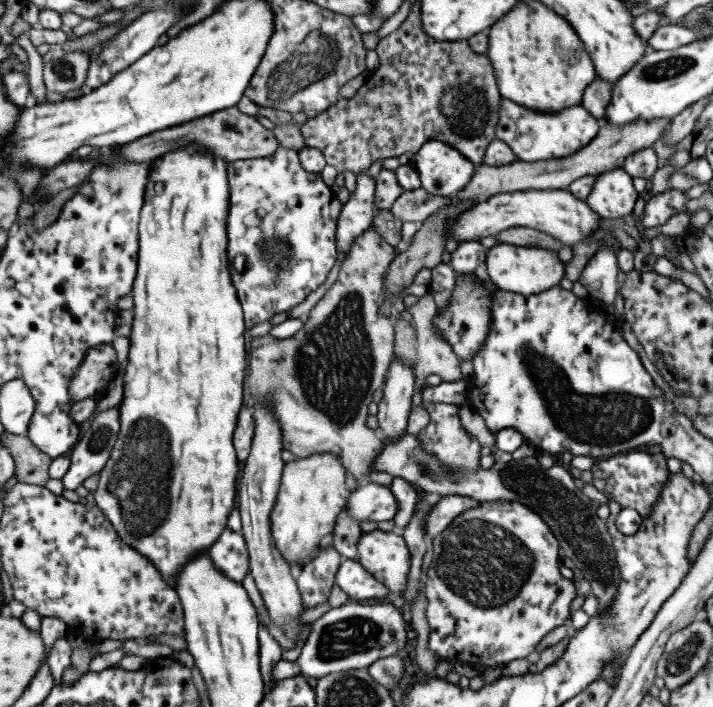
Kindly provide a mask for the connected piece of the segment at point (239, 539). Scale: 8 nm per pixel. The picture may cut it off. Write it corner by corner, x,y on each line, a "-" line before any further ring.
226,527
208,552
215,567
226,573
227,577
239,583
246,578
249,572
249,552
241,533
232,532

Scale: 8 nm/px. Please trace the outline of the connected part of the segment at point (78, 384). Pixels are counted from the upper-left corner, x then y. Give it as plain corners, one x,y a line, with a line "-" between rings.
111,343
89,348
70,382
70,397
82,401
102,395
116,374
116,362
116,350

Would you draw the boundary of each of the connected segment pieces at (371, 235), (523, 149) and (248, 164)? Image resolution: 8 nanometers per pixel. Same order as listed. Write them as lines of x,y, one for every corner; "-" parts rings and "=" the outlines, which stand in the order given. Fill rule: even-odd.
364,231
354,239
348,258
340,266
338,280
312,308
302,328
290,338
279,339
270,333
253,338
247,348
246,384
254,402
267,402
280,425
283,448
296,457
314,453
334,453
356,480
373,471
374,461
386,445
377,430
366,425
373,394
382,388
386,371
395,356
395,326
392,318
380,316
384,277
397,253
377,232
=
501,97
496,139
505,142
518,161
536,162
564,158
590,144
598,134
599,123
581,104
563,108
558,112
542,113
=
279,146
270,156
233,160
227,163
227,175
230,198
226,252
232,284
242,305
244,323
247,329
252,329
257,324
270,321
276,314
290,311
326,282
337,261
338,219
343,205
330,185
322,180
320,173
302,168
299,151
291,148
-
238,254
246,259
246,266
241,272
232,265

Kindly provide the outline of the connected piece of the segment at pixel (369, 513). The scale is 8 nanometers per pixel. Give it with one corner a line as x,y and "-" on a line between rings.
369,482
347,496
347,512
360,523
393,520
397,510
398,503
390,487
377,483

